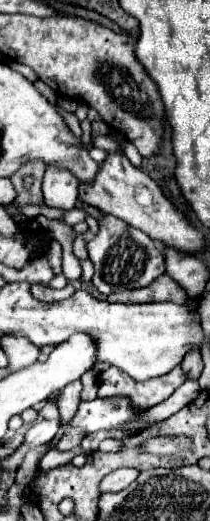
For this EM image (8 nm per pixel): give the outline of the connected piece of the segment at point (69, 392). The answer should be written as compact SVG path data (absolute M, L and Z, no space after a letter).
M79 380L71 382L71 384L65 386L55 398L49 398L49 402L53 402L53 404L59 408L61 418L59 431L50 444L51 447L54 447L64 433L63 426L65 422L71 420L71 418L75 416L75 412L77 412L77 406L79 406L79 402L81 402L81 382L79 382Z

